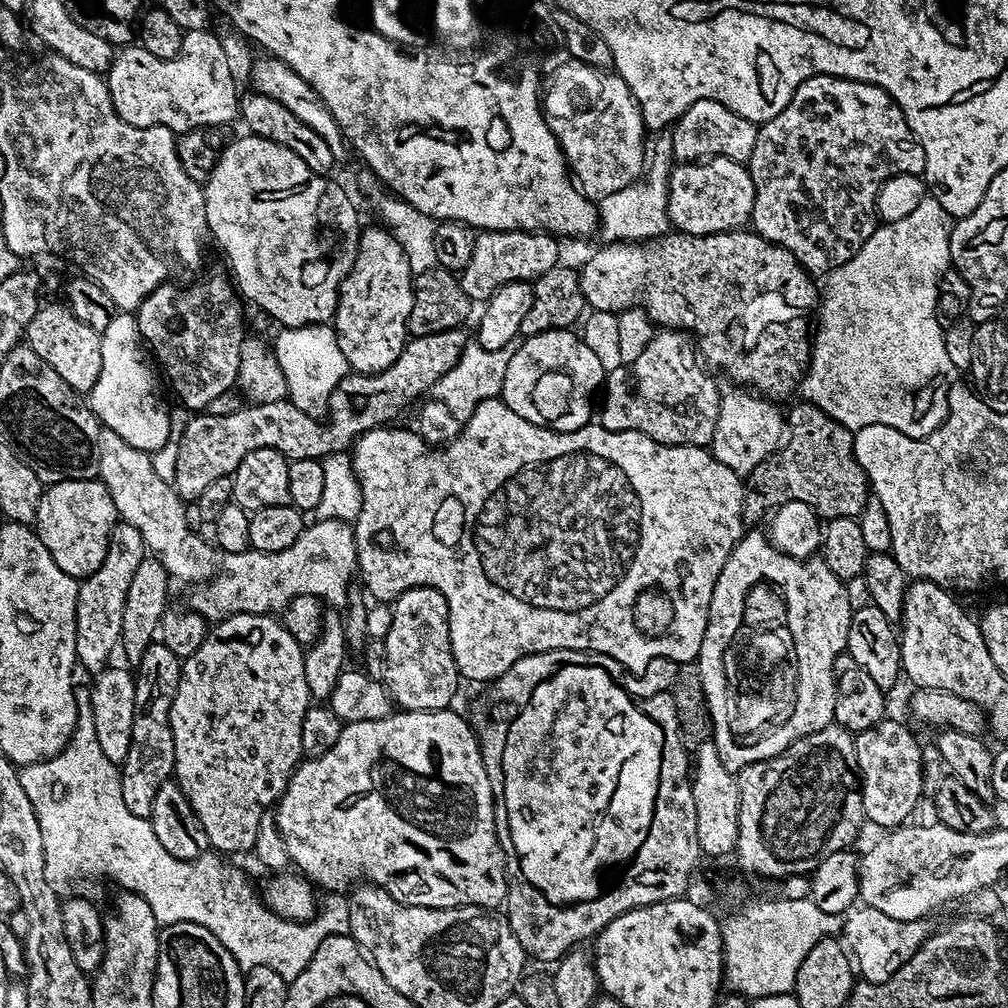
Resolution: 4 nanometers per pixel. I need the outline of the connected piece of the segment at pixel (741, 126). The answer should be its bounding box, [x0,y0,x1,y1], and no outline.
[671,100,757,165]

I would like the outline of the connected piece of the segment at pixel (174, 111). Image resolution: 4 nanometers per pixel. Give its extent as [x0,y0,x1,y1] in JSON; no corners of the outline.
[106,28,241,134]

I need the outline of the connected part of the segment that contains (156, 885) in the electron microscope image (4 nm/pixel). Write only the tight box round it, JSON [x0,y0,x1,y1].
[19,686,350,982]

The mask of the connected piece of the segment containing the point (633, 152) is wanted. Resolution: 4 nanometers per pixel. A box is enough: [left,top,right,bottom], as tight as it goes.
[550,64,645,202]

